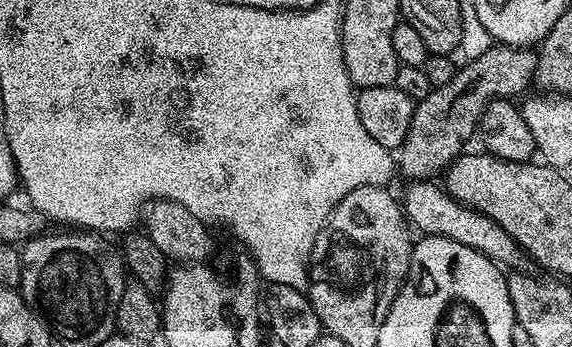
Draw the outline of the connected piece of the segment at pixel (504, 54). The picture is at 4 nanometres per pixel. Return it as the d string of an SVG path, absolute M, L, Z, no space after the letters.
M492 45L481 57L466 60L453 81L432 87L428 96L415 104L409 133L397 149L397 171L407 181L431 181L442 176L457 156L464 154L471 134L476 134L483 112L500 97L515 97L534 78L538 54L530 47Z

